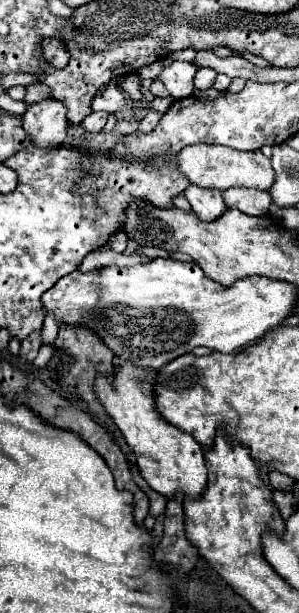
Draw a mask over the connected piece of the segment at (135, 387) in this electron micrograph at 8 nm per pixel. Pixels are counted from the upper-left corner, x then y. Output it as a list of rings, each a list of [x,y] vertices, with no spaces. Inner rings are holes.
[[[124,362],[116,366],[114,382],[98,378],[98,382],[94,384],[94,392],[98,394],[98,400],[102,402],[108,418],[116,424],[126,444],[134,452],[142,478],[154,490],[158,490],[166,498],[172,498],[176,490],[182,490],[182,494],[190,498],[200,496],[206,486],[206,460],[202,446],[190,434],[166,422],[158,412],[154,394],[156,376],[158,370],[146,370],[134,366],[134,362]]]

